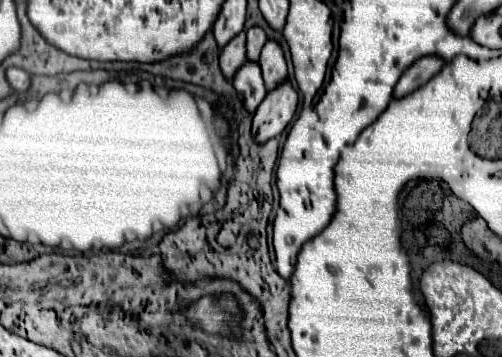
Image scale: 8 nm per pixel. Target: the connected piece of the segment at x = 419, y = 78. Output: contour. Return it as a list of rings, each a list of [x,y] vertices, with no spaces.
[[[422,56],[418,58],[398,80],[396,88],[394,88],[394,96],[406,96],[410,94],[414,88],[420,88],[422,84],[426,84],[426,80],[430,80],[434,74],[440,72],[440,68],[444,66],[444,60],[440,56]]]

